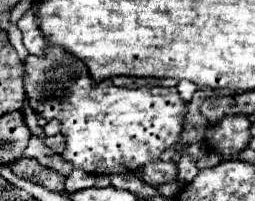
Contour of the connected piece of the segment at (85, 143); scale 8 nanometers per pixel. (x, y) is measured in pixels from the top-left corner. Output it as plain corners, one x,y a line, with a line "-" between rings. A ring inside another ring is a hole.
50,47
46,49
46,55
44,57
34,57
34,55
28,55
28,59
24,61
24,67
26,67
26,77
24,77
24,89
26,89
26,99
28,99
28,105
40,113
42,117
46,117
48,121
50,119
58,119
62,123
62,133
66,137
66,149
62,151
62,157
66,161
70,161
76,169
82,169
86,173
92,173
92,175
114,175
114,173
134,173
138,169
142,169
146,163
156,163
160,161
160,155
164,149
168,149
170,145
174,145
176,141
180,141
180,133
182,133
182,127
184,127
184,117
186,117
186,109
188,109
188,103
180,97
180,93
176,91
176,87
138,87
138,89
124,89
124,87
116,87
112,83
112,79
104,79
104,81
94,81
94,79
88,79
88,75
80,75
80,77
72,77
68,79
66,83
66,59
72,59
72,57
66,57
64,51
60,47

